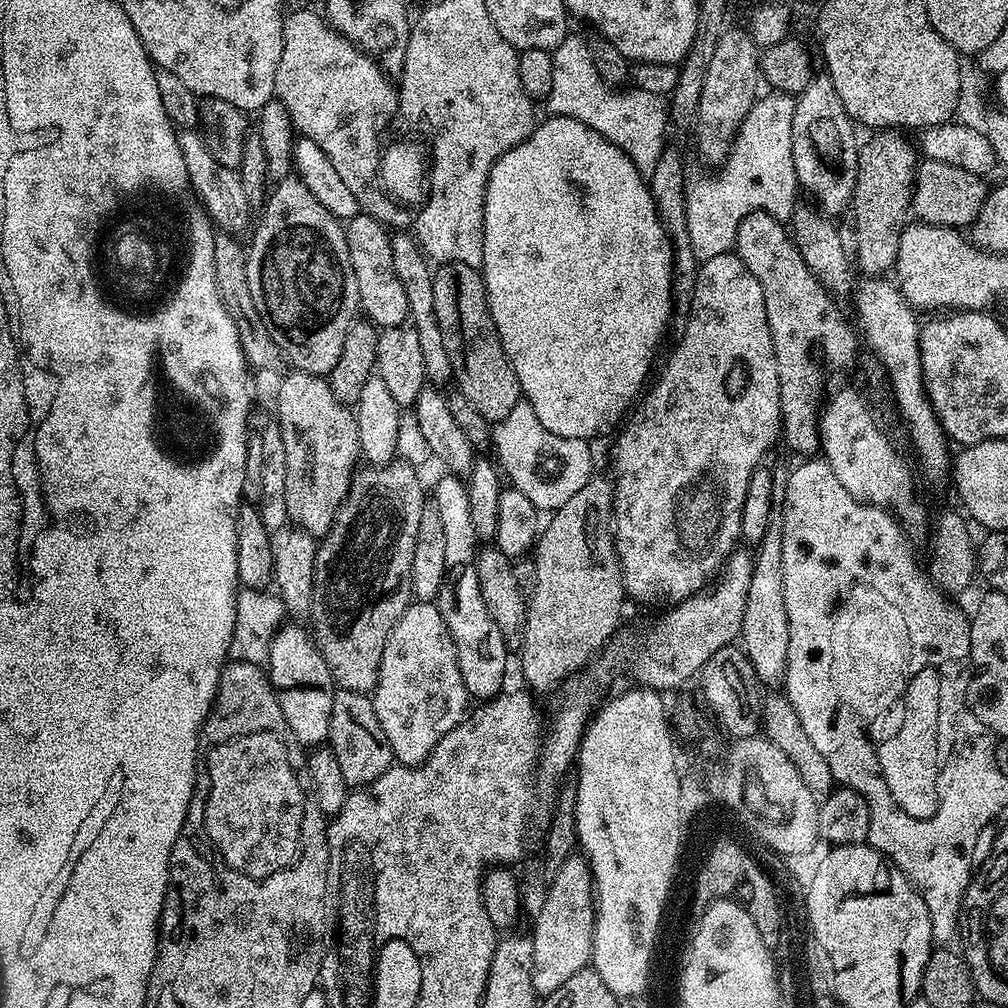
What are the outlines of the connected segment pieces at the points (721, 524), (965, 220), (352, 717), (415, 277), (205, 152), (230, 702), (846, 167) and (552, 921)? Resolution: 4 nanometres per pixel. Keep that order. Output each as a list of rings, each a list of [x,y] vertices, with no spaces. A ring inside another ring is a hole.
[[[735,251],[718,254],[718,258],[710,258],[699,265],[688,320],[685,322],[684,332],[679,333],[677,340],[680,341],[677,342],[672,357],[665,362],[664,369],[660,372],[660,381],[652,389],[651,387],[647,389],[648,397],[646,397],[647,392],[643,397],[644,409],[641,410],[640,416],[633,415],[619,429],[620,437],[612,448],[611,475],[614,477],[616,489],[614,505],[616,557],[620,559],[620,576],[624,580],[625,593],[631,599],[633,596],[644,604],[650,603],[651,600],[679,602],[688,596],[695,596],[696,593],[703,592],[709,581],[724,567],[724,561],[737,547],[736,540],[741,539],[742,502],[746,502],[750,474],[754,474],[754,470],[761,467],[763,460],[760,459],[764,455],[765,457],[769,455],[770,449],[777,443],[775,440],[778,440],[782,432],[778,362],[774,358],[774,342],[770,334],[770,326],[766,322],[766,298],[762,294],[762,286],[758,278],[754,278],[754,274],[746,270],[746,266],[737,258]]]
[[[921,159],[912,185],[911,211],[917,221],[926,224],[957,230],[967,229],[980,217],[984,200],[990,191],[989,185],[984,183],[981,177],[970,174],[970,170],[950,166],[950,162]]]
[[[345,688],[333,691],[327,743],[338,758],[349,789],[364,788],[370,782],[382,778],[382,774],[386,774],[386,770],[393,767],[394,757],[390,742],[386,738],[386,730],[382,730],[382,722],[378,722],[371,695],[351,692]]]
[[[400,232],[392,236],[391,254],[394,258],[394,270],[403,290],[406,291],[408,304],[408,317],[411,327],[418,334],[418,342],[421,344],[422,360],[425,377],[429,383],[436,386],[444,386],[452,377],[450,358],[446,352],[445,342],[442,339],[441,327],[438,326],[437,316],[434,314],[433,271],[427,257],[423,254],[415,239],[407,233]]]
[[[181,131],[179,138],[182,158],[186,158],[188,183],[192,192],[198,194],[199,201],[204,205],[205,213],[210,217],[211,223],[221,233],[240,234],[238,232],[242,231],[244,227],[246,227],[245,229],[249,227],[254,212],[246,200],[245,191],[242,190],[239,171],[222,166],[218,162],[218,158],[214,158],[214,154],[210,154],[203,135],[199,131]]]
[[[241,660],[225,663],[220,672],[219,690],[216,701],[212,703],[214,720],[238,720],[238,730],[246,730],[248,734],[268,734],[270,742],[295,742],[294,734],[282,714],[282,706],[278,706],[276,689],[268,679],[267,671],[259,664],[242,662]]]
[[[826,74],[813,75],[812,81],[796,96],[794,106],[794,126],[792,127],[792,153],[794,154],[794,170],[796,182],[812,195],[811,203],[825,217],[836,218],[849,211],[852,202],[852,191],[856,181],[858,166],[858,139],[854,122],[846,114],[846,106],[842,106],[842,98],[838,98],[838,90],[834,90],[834,82]]]
[[[580,854],[565,856],[557,872],[551,873],[552,881],[548,884],[548,893],[536,912],[536,921],[532,924],[532,977],[537,997],[543,998],[554,994],[558,986],[565,984],[578,970],[589,967],[592,963],[592,943],[596,929],[596,906],[594,903],[594,885],[592,871],[587,860]]]

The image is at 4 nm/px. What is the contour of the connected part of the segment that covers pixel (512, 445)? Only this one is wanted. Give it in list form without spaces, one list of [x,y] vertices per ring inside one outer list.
[[[523,398],[516,403],[514,410],[510,410],[510,414],[506,414],[506,418],[495,421],[490,441],[491,451],[496,451],[495,461],[506,477],[507,483],[513,488],[522,490],[522,494],[526,494],[526,498],[530,498],[530,502],[534,502],[534,506],[541,510],[555,510],[566,506],[566,502],[570,502],[570,498],[574,498],[574,494],[578,494],[578,490],[586,486],[588,479],[594,475],[592,446],[589,441],[562,438],[562,434],[554,434],[546,430],[546,426],[538,422],[538,414],[534,414],[534,406],[530,406],[530,402]]]

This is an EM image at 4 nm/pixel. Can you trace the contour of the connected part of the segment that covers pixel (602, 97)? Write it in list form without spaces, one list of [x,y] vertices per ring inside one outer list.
[[[569,34],[569,36],[562,41],[552,53],[552,61],[554,62],[554,82],[550,86],[550,94],[546,101],[547,110],[551,115],[554,116],[565,116],[566,118],[574,118],[578,122],[582,122],[586,126],[590,126],[590,130],[596,130],[598,134],[602,134],[602,138],[606,138],[610,142],[614,142],[614,146],[618,146],[622,149],[625,154],[634,162],[634,166],[645,178],[651,177],[654,166],[658,166],[658,158],[665,150],[666,141],[664,141],[664,135],[670,131],[670,112],[666,107],[665,101],[661,97],[650,94],[649,92],[642,91],[641,88],[633,87],[632,92],[620,92],[624,90],[617,90],[613,85],[604,83],[604,80],[600,74],[598,74],[597,67],[594,66],[593,59],[590,58],[590,53],[587,49],[587,42],[583,35],[576,36],[576,34]]]

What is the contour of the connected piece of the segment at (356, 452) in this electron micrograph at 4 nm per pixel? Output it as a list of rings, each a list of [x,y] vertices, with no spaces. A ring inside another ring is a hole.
[[[295,370],[289,373],[276,392],[275,416],[282,442],[286,442],[286,510],[289,521],[295,527],[305,528],[311,536],[322,538],[330,530],[336,512],[346,498],[348,487],[352,485],[352,477],[358,468],[356,460],[361,459],[358,426],[353,409],[338,402],[325,377]]]

